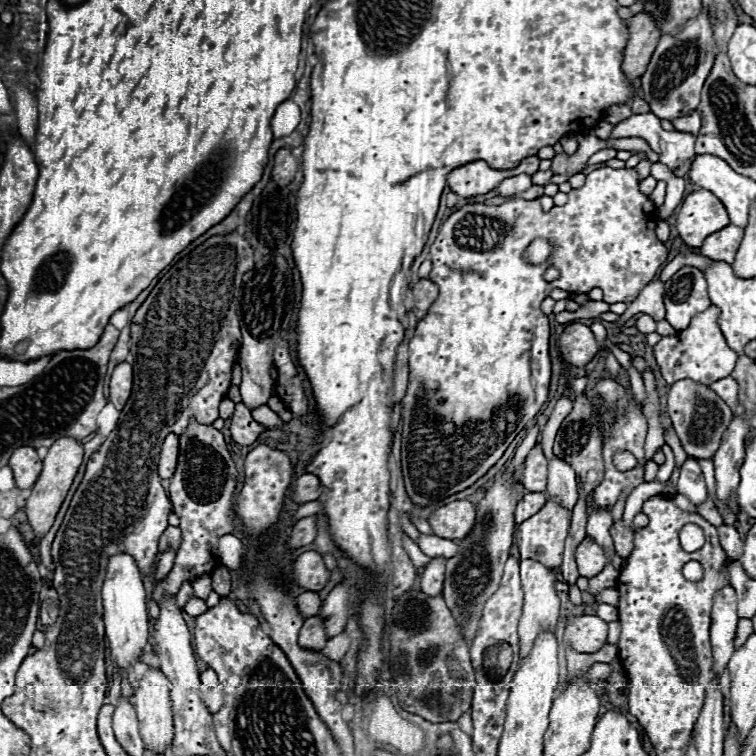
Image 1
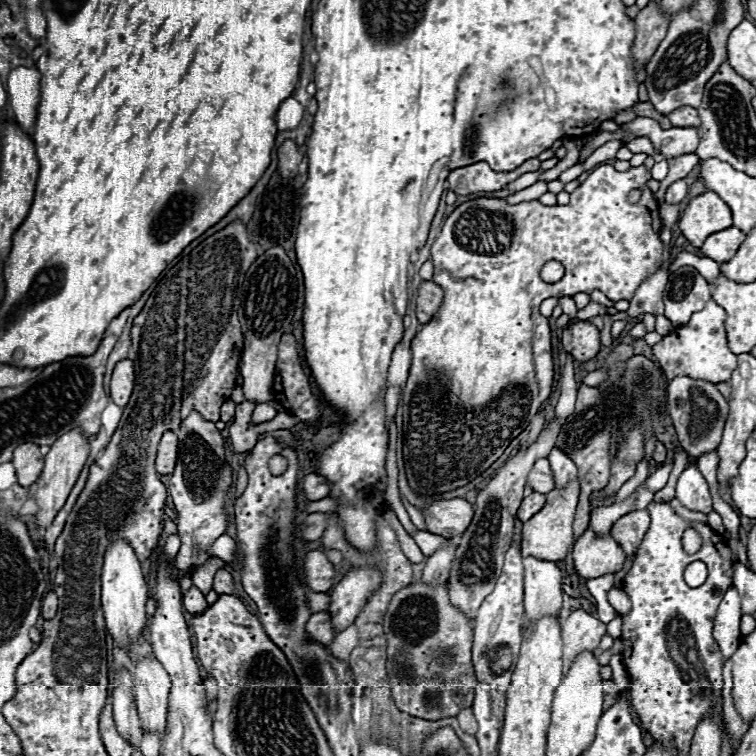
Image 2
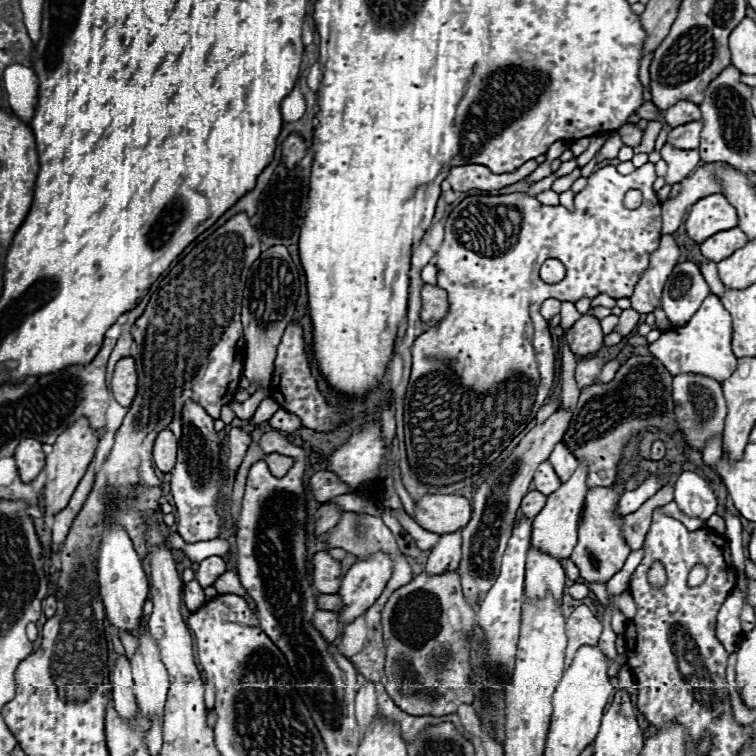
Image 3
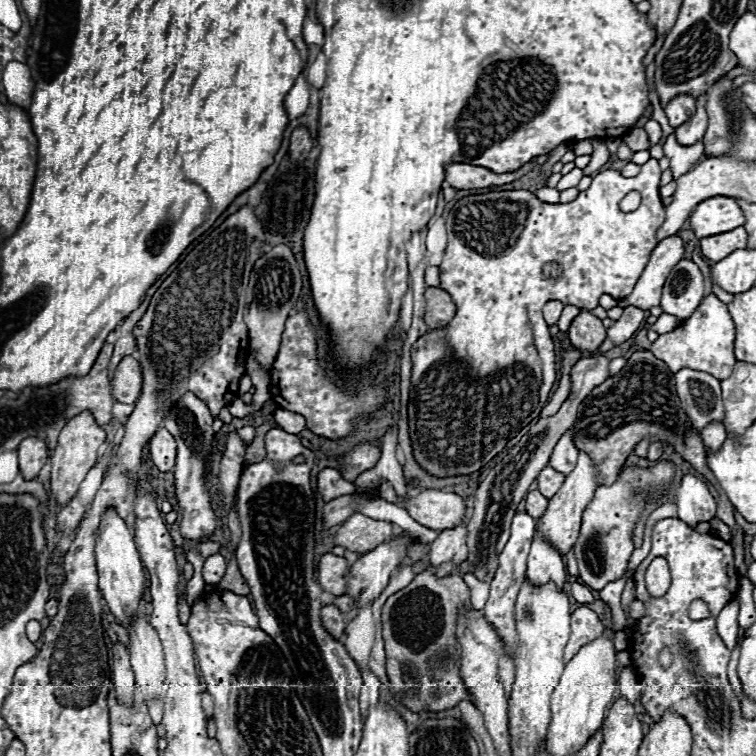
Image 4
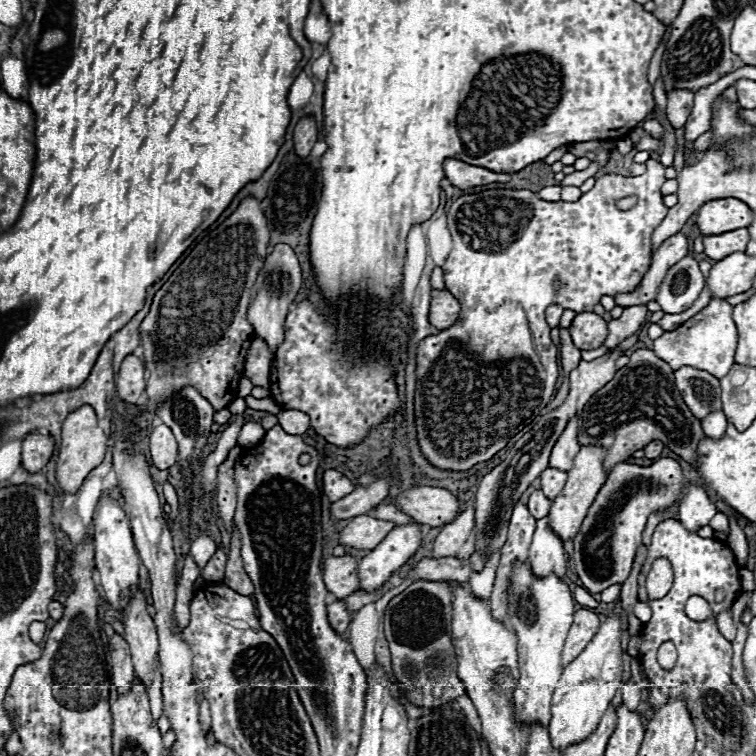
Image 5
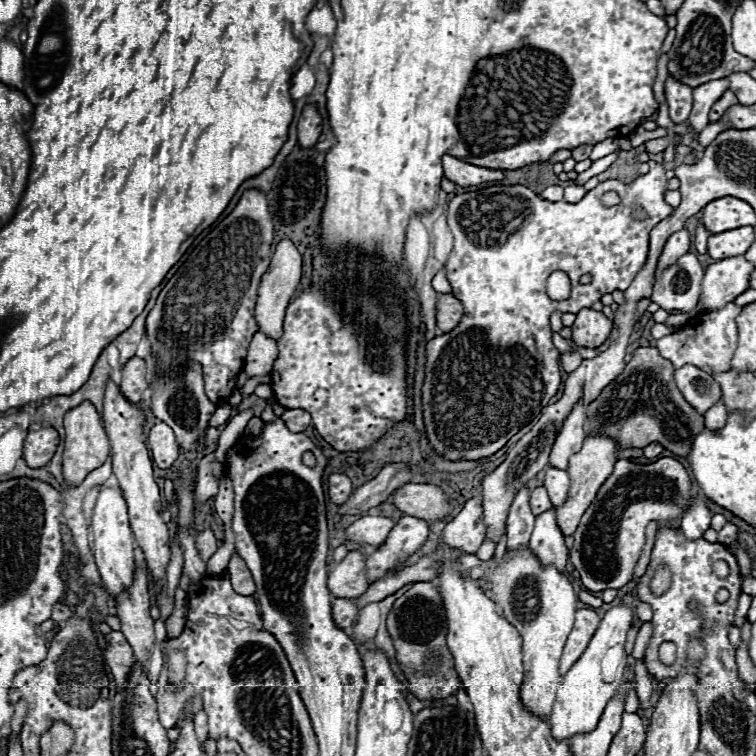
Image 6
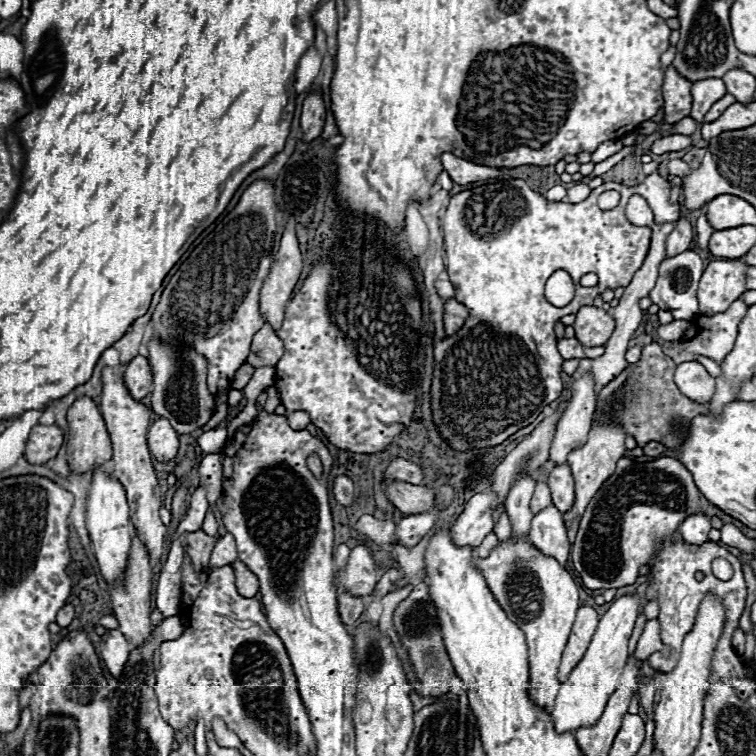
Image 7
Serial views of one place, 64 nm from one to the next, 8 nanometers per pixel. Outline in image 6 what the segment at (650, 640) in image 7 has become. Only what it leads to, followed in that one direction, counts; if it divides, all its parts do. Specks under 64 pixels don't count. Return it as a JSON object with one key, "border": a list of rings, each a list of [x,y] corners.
{"border":[[[644,622],[644,626],[640,628],[638,636],[636,636],[636,642],[634,642],[634,650],[632,650],[632,656],[636,660],[642,660],[644,658],[644,650],[646,650],[646,644],[652,636],[652,624],[650,622]]]}

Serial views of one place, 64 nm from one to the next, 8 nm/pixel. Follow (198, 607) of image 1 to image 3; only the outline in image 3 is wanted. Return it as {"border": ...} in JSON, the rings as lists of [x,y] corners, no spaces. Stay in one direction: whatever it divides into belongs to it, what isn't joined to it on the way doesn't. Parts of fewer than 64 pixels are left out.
{"border":[[[192,580],[190,584],[184,586],[184,604],[190,612],[198,610],[200,606],[204,606],[204,590],[200,588],[200,584],[196,580]]]}

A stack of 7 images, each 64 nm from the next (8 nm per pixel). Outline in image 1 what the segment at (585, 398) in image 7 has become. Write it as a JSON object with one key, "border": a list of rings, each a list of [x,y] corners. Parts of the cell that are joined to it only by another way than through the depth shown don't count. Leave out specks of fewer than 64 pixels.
{"border":[[[552,458],[548,464],[548,486],[546,496],[560,506],[564,506],[568,512],[572,512],[572,506],[578,500],[576,490],[576,474],[574,470],[560,458]]]}

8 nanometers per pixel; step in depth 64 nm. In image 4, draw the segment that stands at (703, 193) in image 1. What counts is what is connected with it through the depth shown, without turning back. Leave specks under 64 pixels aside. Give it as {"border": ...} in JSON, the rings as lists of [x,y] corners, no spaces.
{"border":[[[714,196],[702,200],[690,214],[690,228],[694,230],[696,238],[706,238],[706,234],[722,234],[722,230],[734,230],[734,226],[742,226],[744,216],[740,206],[736,204],[734,198],[728,196]]]}

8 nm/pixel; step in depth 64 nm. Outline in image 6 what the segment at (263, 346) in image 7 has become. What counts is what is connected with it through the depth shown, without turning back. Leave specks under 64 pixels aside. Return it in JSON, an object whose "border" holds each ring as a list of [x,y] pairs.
{"border":[[[256,332],[254,340],[250,342],[248,356],[244,362],[244,372],[248,378],[254,376],[266,376],[272,370],[274,360],[278,358],[278,346],[272,338],[268,338],[264,332]]]}

